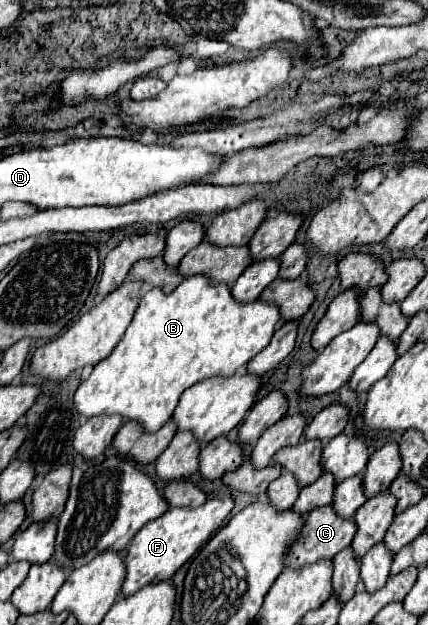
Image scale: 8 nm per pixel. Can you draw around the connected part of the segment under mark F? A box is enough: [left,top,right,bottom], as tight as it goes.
[121,498,233,596]

